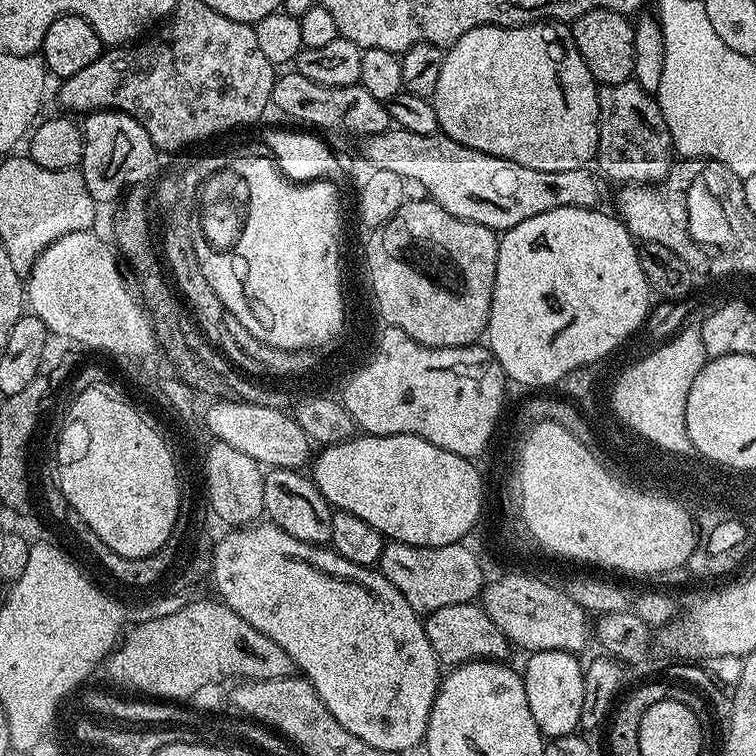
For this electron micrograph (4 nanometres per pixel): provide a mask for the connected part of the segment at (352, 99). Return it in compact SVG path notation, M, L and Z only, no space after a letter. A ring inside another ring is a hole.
M288 71L285 76L284 73L277 75L272 87L270 104L273 109L277 108L290 119L313 124L316 128L345 128L357 138L388 131L390 121L387 103L374 98L374 94L370 94L370 90L366 90L360 83L350 86L322 86L318 82L310 82L310 78L306 78L301 72Z

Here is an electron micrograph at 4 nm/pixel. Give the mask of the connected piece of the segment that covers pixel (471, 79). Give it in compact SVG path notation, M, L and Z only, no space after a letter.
M533 22L520 24L516 28L502 26L478 26L474 30L466 30L458 42L447 49L442 62L442 71L438 73L438 86L432 95L432 105L438 114L439 131L454 142L462 142L462 146L470 146L474 150L482 150L491 156L497 156L510 162L518 162L518 166L530 166L530 170L578 170L593 163L598 146L598 130L600 129L600 94L596 79L590 74L582 54L577 50L572 37L571 27L564 22Z

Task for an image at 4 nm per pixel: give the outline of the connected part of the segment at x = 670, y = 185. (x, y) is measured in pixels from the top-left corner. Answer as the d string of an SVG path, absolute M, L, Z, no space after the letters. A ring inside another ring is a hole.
M681 159L673 163L672 171L666 179L658 184L629 184L619 189L615 211L619 219L624 221L628 231L637 241L649 244L658 242L658 246L666 246L686 262L693 273L709 272L708 276L715 278L720 273L720 262L728 252L722 246L704 246L692 233L692 216L688 213L688 203L696 200L698 194L694 191L696 180L700 178L700 160Z

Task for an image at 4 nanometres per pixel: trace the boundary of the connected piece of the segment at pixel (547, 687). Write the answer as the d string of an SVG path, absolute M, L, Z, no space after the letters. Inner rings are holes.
M542 650L541 652L531 653L527 659L524 668L522 667L524 685L526 686L526 702L530 702L530 714L534 714L534 722L538 726L540 735L545 738L553 738L575 733L580 727L583 704L585 665L580 664L581 657L562 650Z

